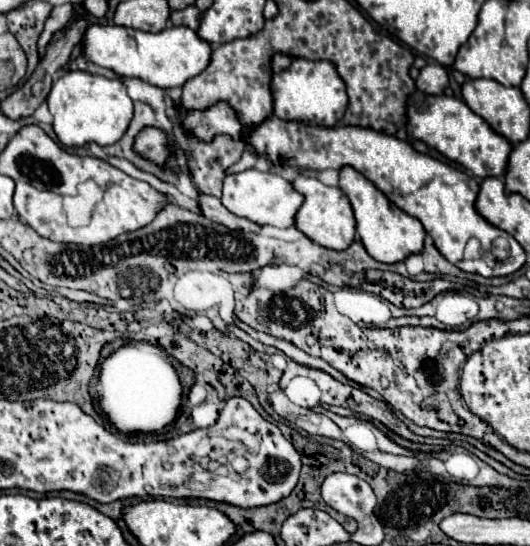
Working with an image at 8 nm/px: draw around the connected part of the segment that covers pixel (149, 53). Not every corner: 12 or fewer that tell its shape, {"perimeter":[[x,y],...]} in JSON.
{"perimeter":[[89,26],[83,54],[119,76],[183,86],[211,62],[195,30]]}

